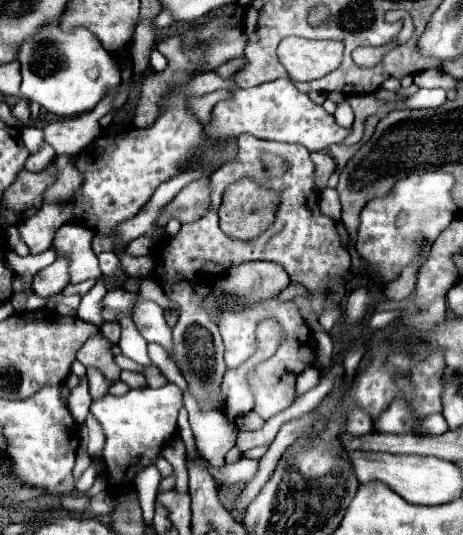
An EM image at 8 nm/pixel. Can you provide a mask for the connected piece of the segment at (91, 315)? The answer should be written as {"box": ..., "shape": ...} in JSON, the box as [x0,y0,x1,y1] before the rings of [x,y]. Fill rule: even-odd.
{"box":[77,281,109,327],"shape":[[[97,281],[97,285],[83,297],[83,301],[81,301],[79,309],[77,309],[77,317],[101,327],[103,319],[101,319],[101,305],[99,303],[105,297],[107,291],[109,291],[107,283],[105,281]]]}

